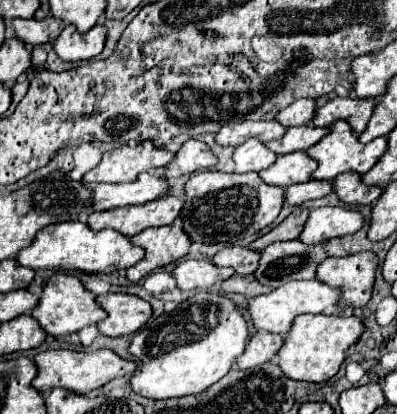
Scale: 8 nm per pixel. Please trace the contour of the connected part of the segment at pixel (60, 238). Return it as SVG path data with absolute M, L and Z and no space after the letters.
M62 222L52 224L38 232L36 240L20 250L18 262L32 270L80 270L80 272L114 272L114 270L126 270L140 262L144 258L144 250L134 246L130 238L124 234L108 228L102 232L94 232L84 222Z

